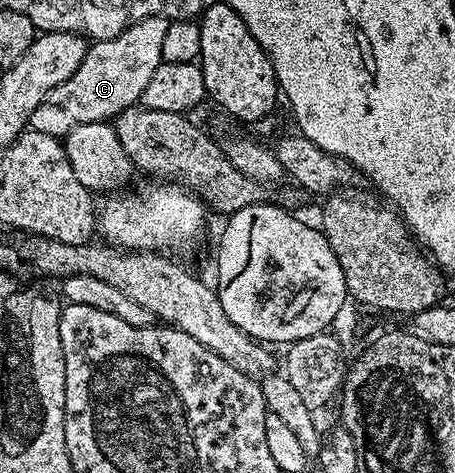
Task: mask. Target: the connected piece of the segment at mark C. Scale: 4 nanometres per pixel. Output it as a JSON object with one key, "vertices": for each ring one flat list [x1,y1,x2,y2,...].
{"vertices":[[162,16,145,18,116,38,95,40,86,50,76,73,61,83,36,107,29,128,59,139,79,125,113,120,142,98,149,78,162,63,164,38,169,20]]}

